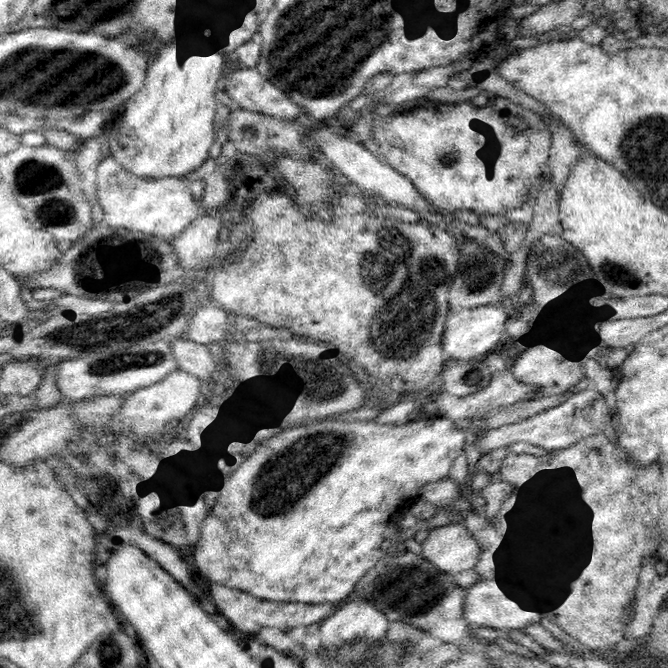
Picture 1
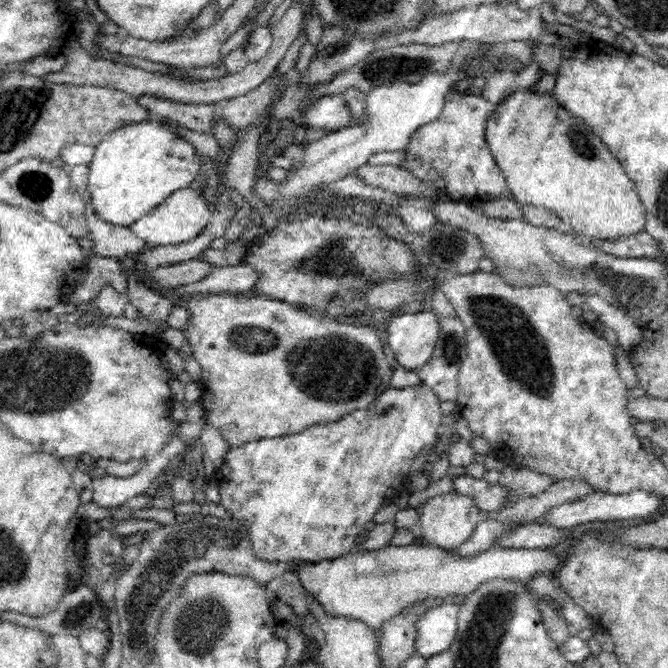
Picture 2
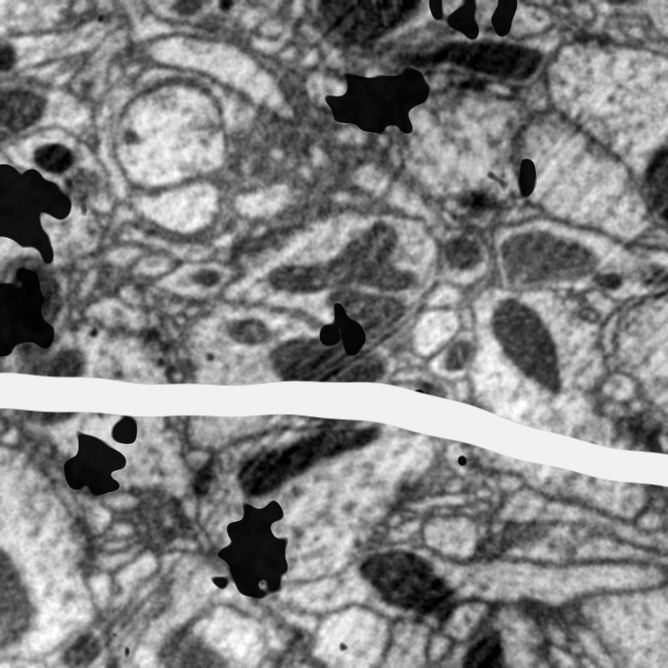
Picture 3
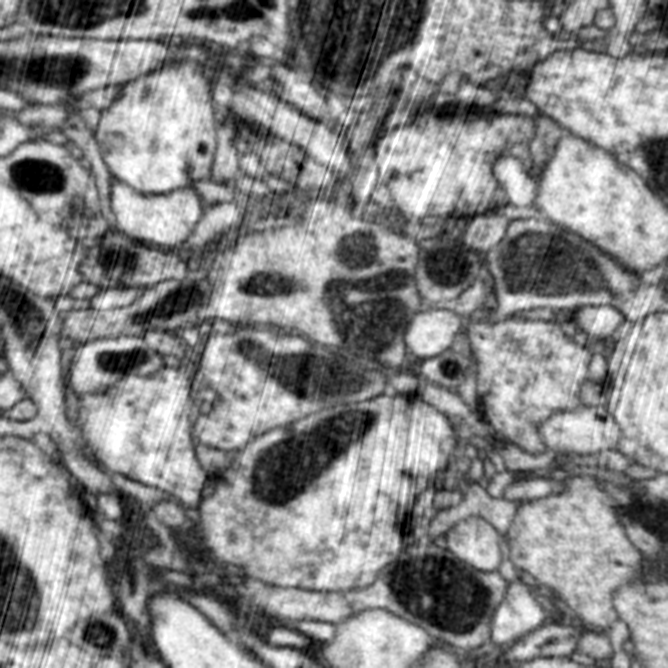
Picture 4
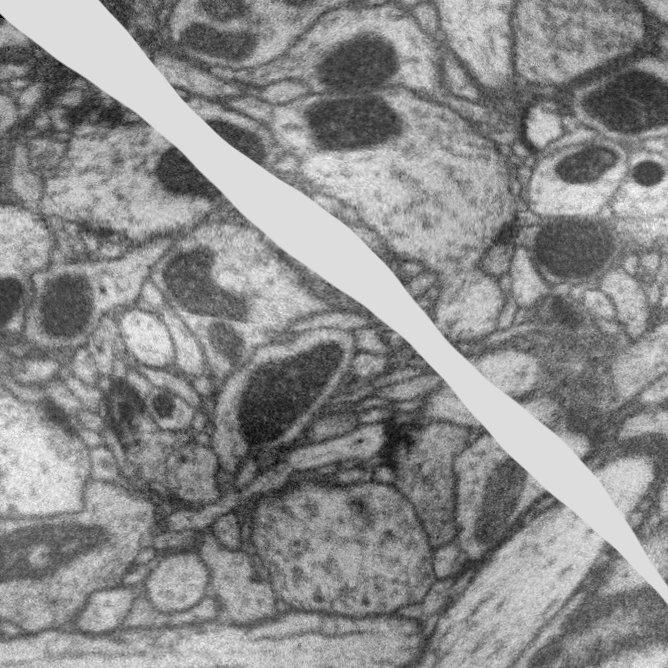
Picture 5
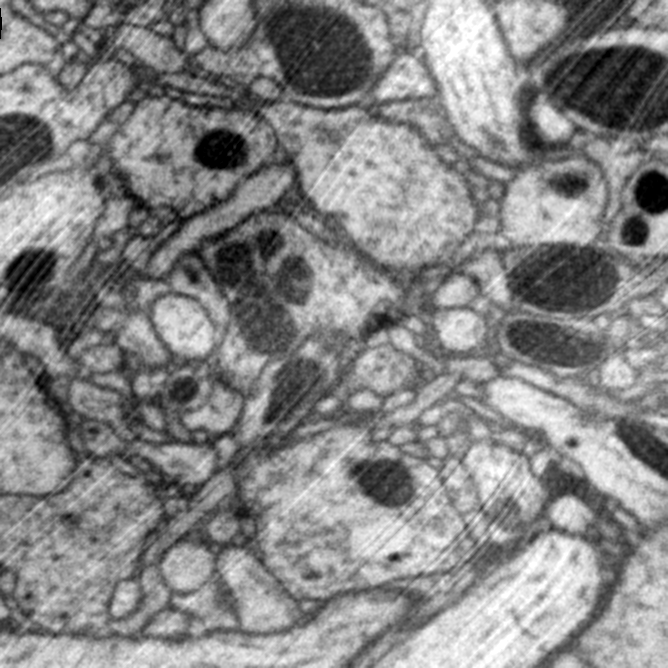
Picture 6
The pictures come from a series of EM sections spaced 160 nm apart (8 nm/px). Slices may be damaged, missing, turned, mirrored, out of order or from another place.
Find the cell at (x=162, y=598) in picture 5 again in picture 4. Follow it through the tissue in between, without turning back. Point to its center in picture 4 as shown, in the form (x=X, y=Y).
(x=477, y=543)

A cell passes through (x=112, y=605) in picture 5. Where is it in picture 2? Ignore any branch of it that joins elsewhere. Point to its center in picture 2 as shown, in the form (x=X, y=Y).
(x=437, y=629)

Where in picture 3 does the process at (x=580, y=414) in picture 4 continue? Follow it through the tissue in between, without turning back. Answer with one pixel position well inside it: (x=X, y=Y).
(x=617, y=387)

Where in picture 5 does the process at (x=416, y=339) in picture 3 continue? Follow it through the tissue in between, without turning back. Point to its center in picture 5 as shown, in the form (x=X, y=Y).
(x=146, y=339)

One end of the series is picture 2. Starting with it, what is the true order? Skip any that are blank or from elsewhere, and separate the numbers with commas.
2, 3, 4, 1, 6, 5

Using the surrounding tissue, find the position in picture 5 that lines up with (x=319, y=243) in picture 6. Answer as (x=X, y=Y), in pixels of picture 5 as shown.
(x=288, y=262)

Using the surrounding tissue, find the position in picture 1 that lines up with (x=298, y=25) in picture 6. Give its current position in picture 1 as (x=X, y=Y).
(x=335, y=28)

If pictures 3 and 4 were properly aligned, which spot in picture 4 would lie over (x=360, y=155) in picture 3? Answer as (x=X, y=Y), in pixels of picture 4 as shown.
(x=338, y=164)

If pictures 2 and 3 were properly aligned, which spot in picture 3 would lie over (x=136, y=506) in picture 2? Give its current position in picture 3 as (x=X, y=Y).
(x=129, y=528)

